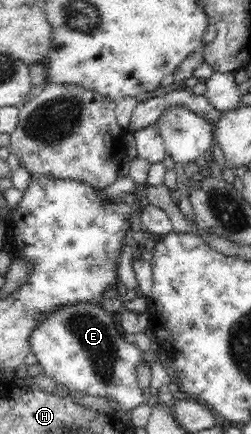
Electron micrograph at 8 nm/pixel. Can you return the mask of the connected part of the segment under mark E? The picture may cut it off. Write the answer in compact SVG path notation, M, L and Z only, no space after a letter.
M82 301L56 307L49 315L41 318L35 329L30 334L30 347L38 359L37 364L40 364L44 376L52 378L68 392L110 398L113 400L114 406L126 408L128 411L146 403L137 379L137 368L142 362L140 360L141 351L134 344L126 342L124 334L120 334L116 329L112 314L102 308L102 303L96 305Z

